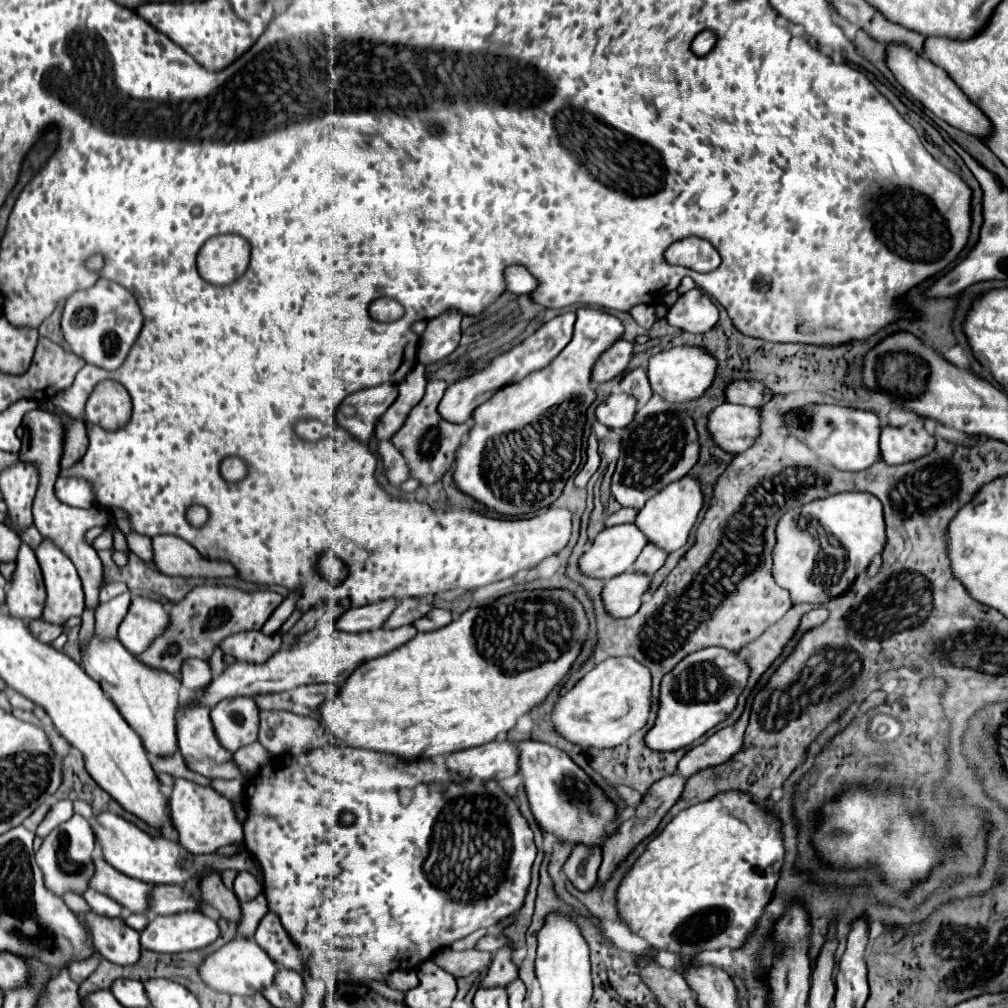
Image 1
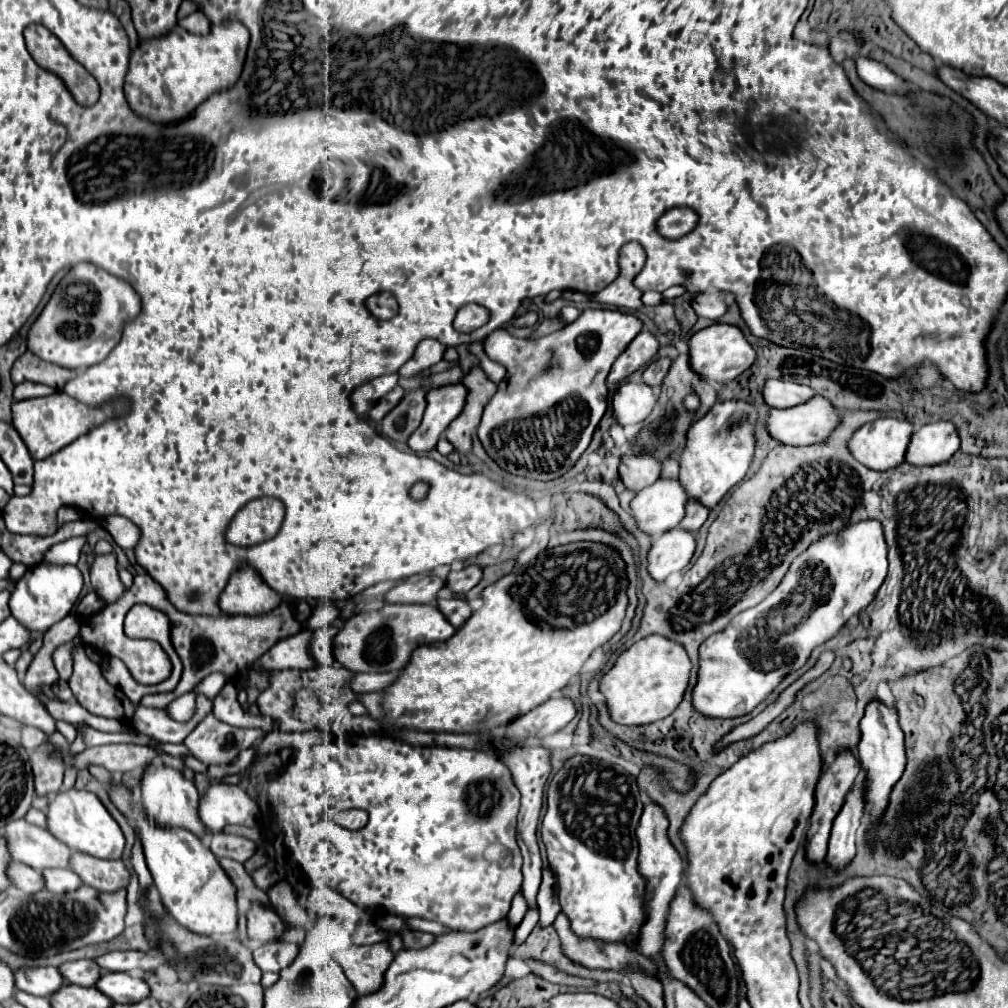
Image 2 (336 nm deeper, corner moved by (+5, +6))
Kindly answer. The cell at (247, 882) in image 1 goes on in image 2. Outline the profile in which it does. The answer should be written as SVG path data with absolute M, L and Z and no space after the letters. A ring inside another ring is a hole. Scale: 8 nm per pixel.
M249 902L245 918L247 918L247 934L253 942L271 942L285 932L285 926L277 916L277 912L263 904Z

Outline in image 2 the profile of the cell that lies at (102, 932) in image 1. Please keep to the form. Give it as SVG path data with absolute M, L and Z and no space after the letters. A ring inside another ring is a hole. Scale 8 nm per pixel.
M11 862L11 878L13 878L13 886L29 896L37 894L45 888L43 874L39 870L33 870L19 862Z

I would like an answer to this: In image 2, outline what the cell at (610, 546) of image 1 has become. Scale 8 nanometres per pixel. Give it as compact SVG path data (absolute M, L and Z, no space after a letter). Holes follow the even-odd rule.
M657 480L635 494L629 514L637 520L637 528L651 538L677 528L685 516L687 496L679 480Z

